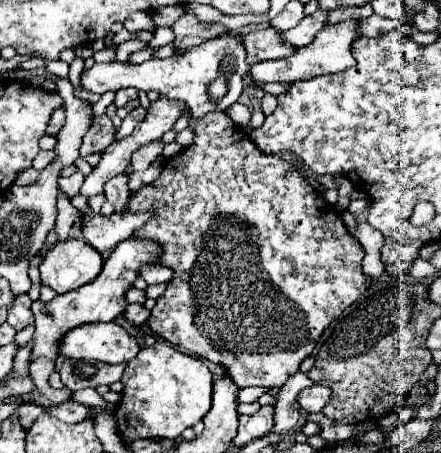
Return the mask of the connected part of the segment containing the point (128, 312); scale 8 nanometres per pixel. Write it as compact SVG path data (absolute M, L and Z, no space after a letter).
M133 303L127 306L124 315L131 323L140 326L150 317L151 311L148 311L140 303Z

